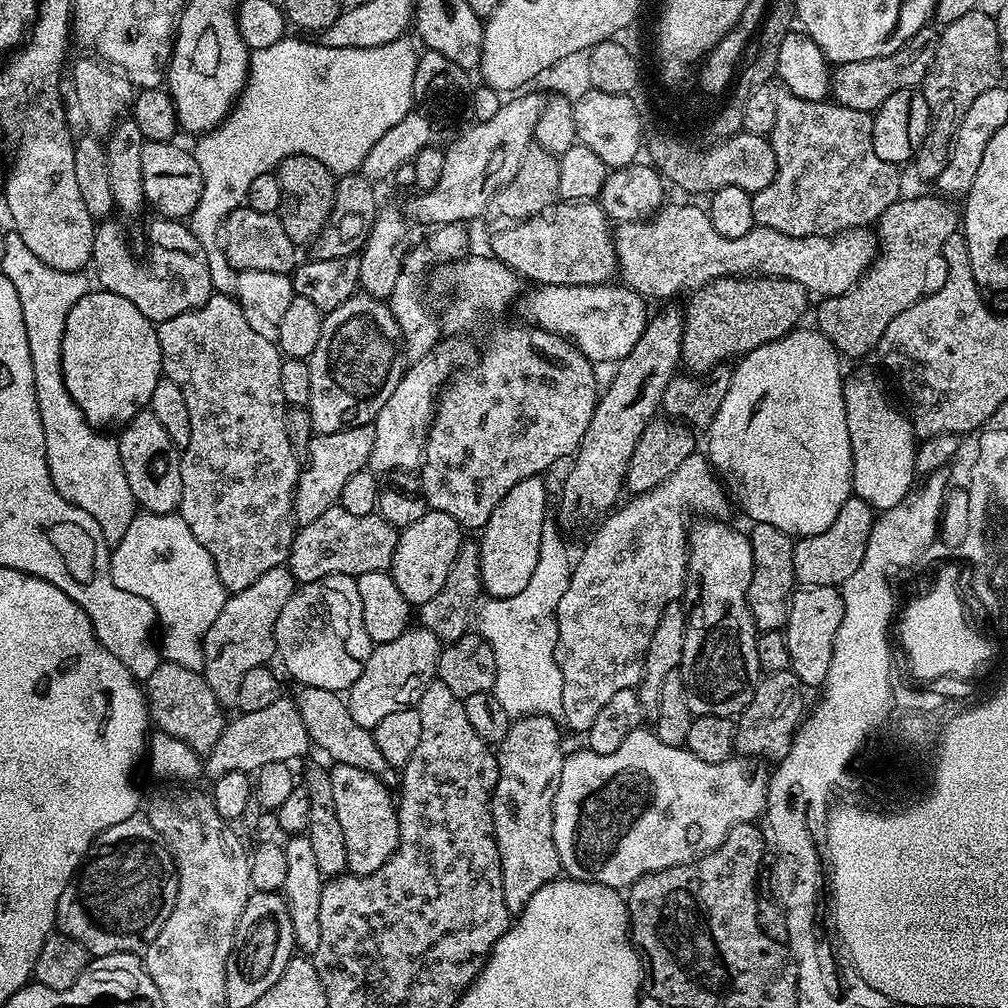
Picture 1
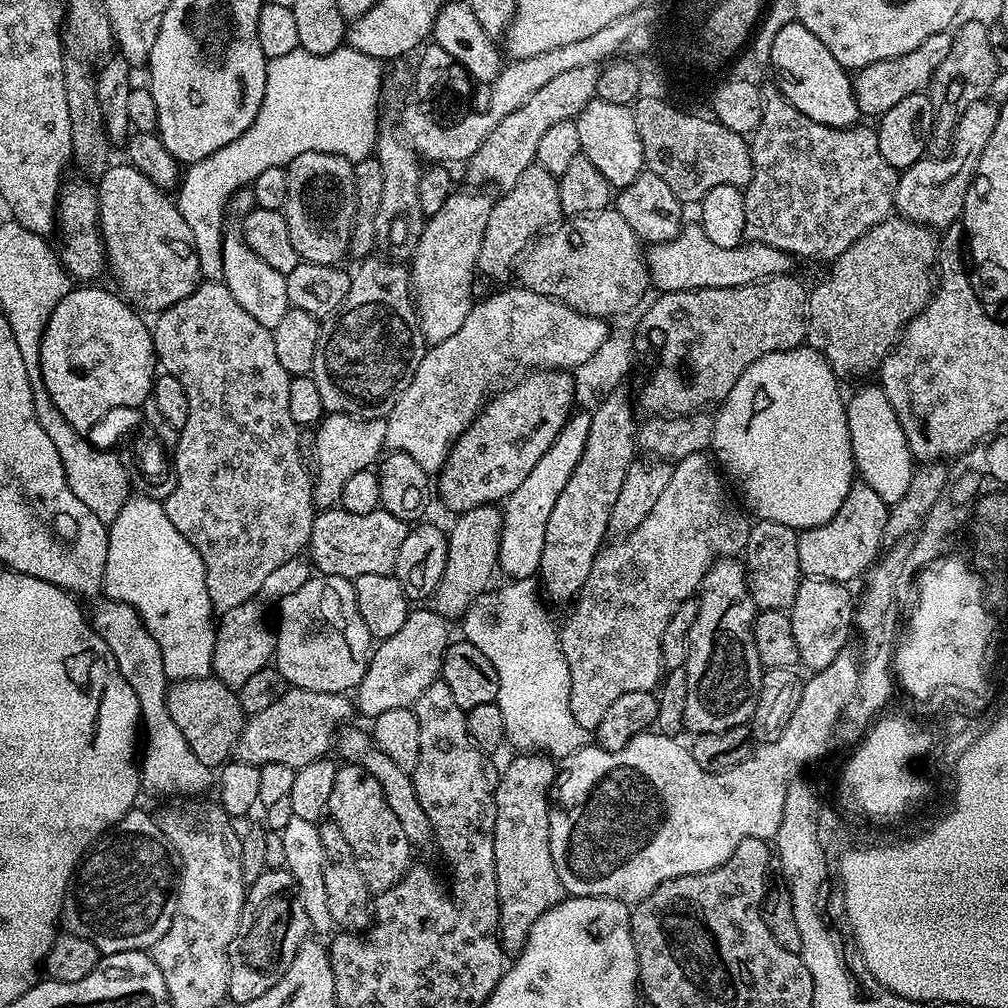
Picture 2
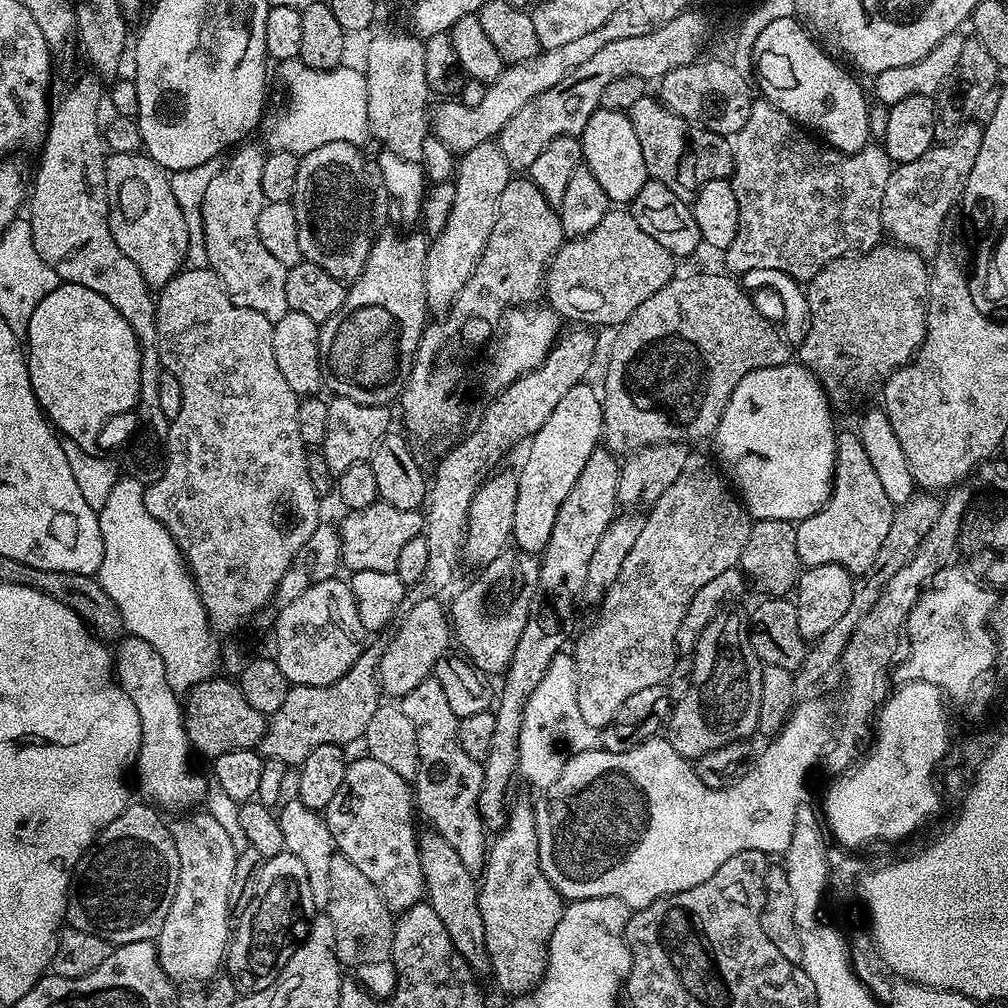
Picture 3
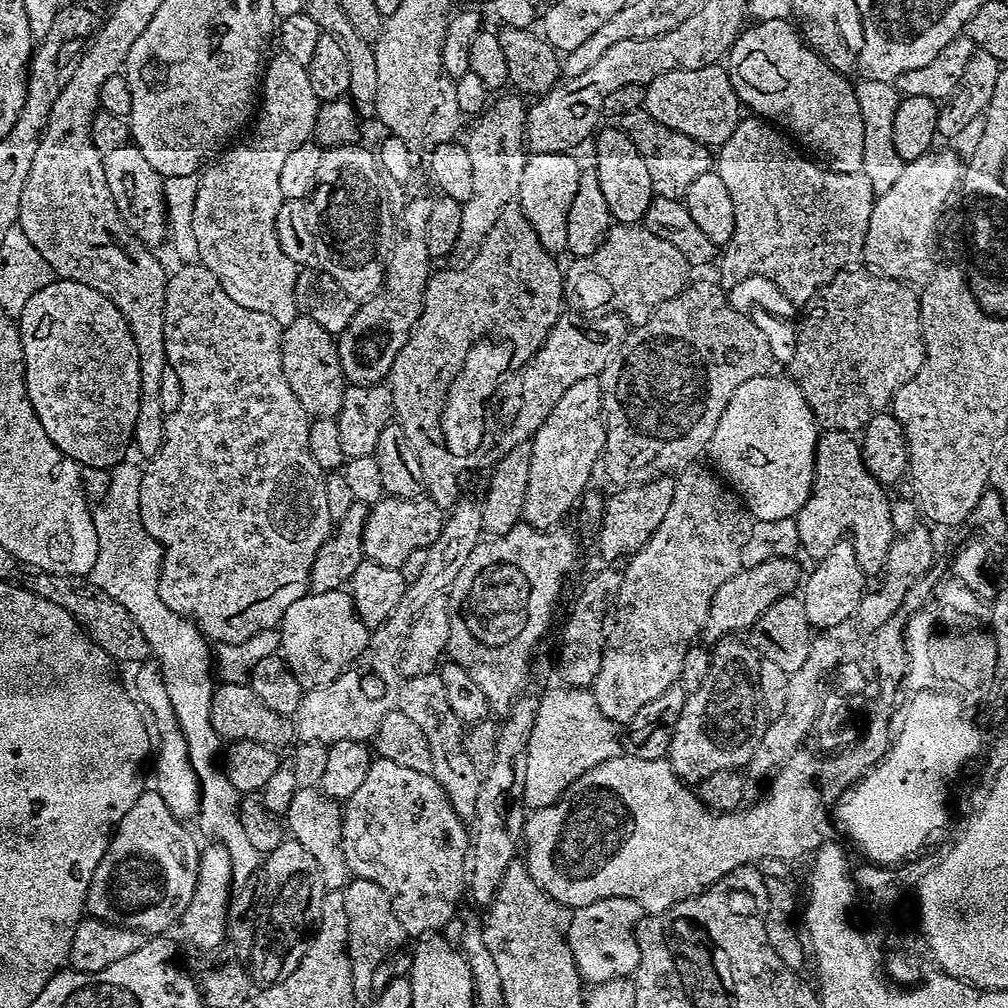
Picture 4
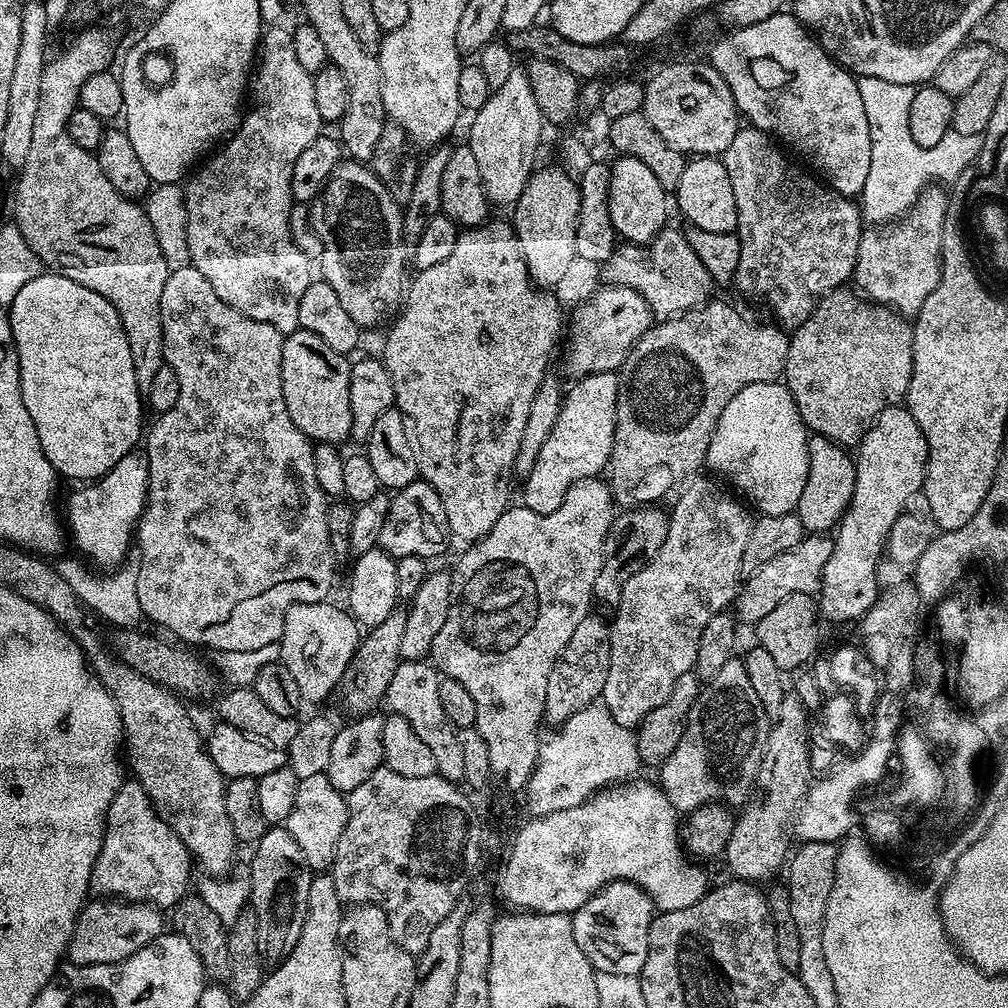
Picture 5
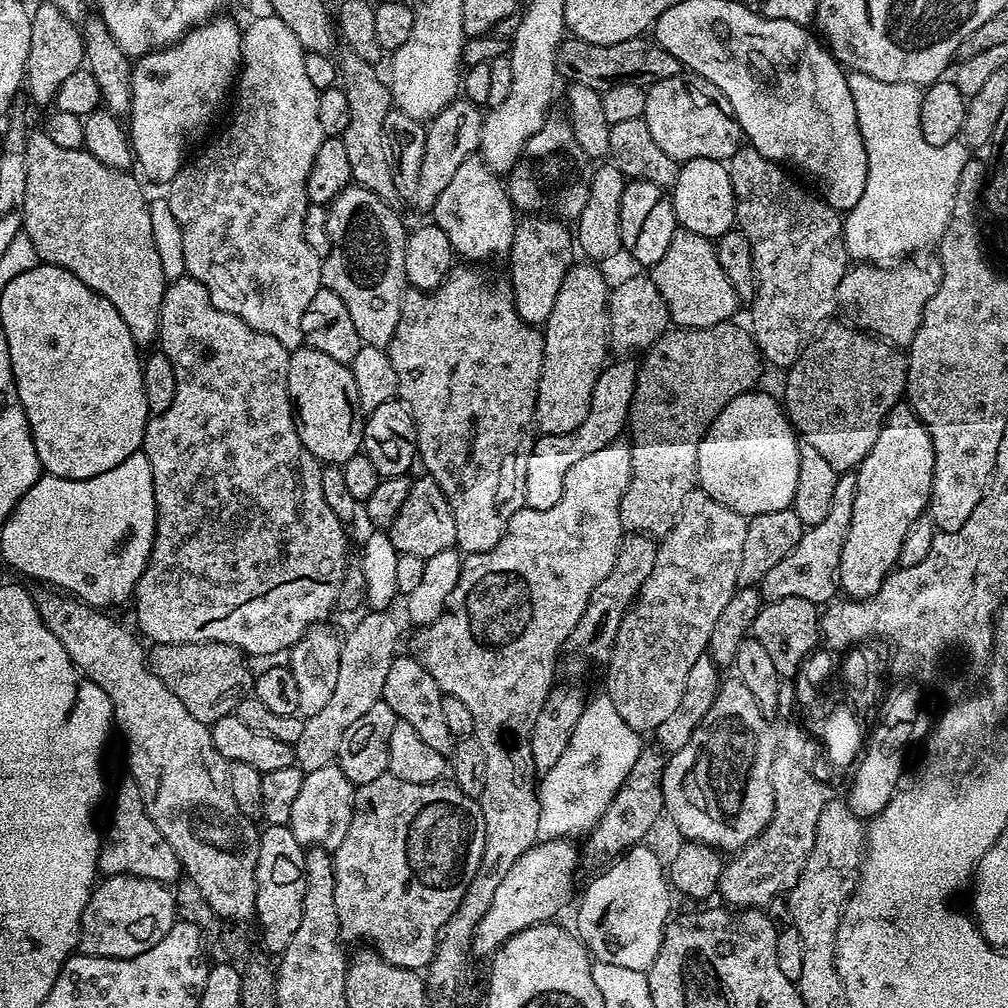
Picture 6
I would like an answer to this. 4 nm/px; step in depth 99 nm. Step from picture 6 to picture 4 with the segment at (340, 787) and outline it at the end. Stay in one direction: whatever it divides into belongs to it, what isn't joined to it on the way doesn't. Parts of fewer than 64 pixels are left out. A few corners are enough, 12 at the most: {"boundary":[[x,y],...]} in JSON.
{"boundary":[[297,788],[286,832],[328,890],[343,889],[342,808]]}

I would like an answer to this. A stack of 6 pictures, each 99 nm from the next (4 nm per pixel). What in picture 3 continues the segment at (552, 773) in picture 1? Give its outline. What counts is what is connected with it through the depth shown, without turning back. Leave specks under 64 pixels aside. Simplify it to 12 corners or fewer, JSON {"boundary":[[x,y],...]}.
{"boundary":[[517,803],[484,861],[478,910],[496,979],[531,992],[566,911]]}

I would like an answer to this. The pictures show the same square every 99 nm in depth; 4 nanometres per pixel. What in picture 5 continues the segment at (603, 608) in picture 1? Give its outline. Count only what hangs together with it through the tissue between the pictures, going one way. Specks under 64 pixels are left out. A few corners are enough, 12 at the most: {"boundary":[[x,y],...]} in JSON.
{"boundary":[[693,475],[622,586],[602,703],[631,729],[695,669],[753,522]]}

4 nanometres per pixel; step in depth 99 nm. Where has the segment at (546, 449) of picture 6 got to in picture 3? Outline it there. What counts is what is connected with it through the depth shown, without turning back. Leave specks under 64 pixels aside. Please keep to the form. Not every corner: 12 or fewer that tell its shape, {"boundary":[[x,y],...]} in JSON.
{"boundary":[[569,390],[527,441],[512,540],[543,553],[604,434],[602,396]]}

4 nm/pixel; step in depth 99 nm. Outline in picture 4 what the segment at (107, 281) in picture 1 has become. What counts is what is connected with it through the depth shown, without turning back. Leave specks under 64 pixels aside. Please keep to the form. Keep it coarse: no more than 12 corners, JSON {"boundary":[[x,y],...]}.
{"boundary":[[129,142],[103,156],[124,225],[166,236],[164,177]]}

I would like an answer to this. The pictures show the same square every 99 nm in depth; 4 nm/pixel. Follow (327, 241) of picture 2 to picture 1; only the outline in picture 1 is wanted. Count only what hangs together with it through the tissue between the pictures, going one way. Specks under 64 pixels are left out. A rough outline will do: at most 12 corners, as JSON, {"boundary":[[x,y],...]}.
{"boundary":[[309,156],[274,169],[278,213],[298,246],[311,245],[336,201],[337,177]]}

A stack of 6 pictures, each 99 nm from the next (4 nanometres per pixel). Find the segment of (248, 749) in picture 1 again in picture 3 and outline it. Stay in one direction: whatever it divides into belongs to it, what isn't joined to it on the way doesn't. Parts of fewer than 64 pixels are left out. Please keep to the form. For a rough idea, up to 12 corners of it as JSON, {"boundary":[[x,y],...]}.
{"boundary":[[381,649],[338,682],[294,684],[258,751],[289,766],[363,737],[382,703]]}

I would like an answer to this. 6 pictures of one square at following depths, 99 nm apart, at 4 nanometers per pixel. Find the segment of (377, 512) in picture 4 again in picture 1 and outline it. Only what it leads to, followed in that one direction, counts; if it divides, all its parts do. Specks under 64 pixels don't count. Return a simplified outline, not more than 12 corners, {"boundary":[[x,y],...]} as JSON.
{"boundary":[[337,506],[293,535],[297,585],[387,572],[397,529]]}

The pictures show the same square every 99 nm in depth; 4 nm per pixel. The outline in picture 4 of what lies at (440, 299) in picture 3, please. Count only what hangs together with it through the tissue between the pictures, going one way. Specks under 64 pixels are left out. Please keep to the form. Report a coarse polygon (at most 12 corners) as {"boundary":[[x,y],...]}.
{"boundary":[[495,97],[466,137],[474,192],[461,249],[475,249],[516,200],[528,109]]}

